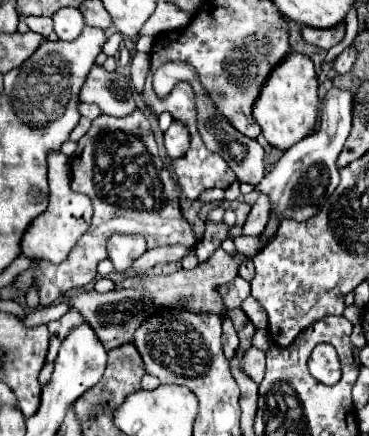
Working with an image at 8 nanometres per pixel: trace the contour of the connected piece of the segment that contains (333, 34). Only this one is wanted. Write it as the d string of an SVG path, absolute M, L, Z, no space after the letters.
M338 24L332 28L310 28L310 26L302 26L302 38L310 44L316 44L320 48L330 50L334 44L338 44L344 38L346 26Z

